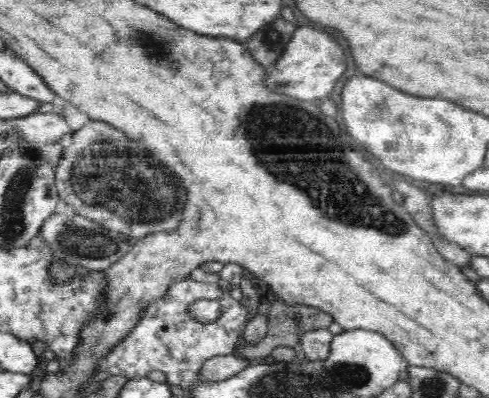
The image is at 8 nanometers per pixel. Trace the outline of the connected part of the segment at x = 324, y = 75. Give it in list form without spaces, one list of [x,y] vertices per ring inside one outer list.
[[[299,26],[284,48],[284,53],[269,68],[265,76],[265,85],[273,91],[284,93],[285,96],[296,97],[297,100],[311,101],[329,94],[343,70],[347,68],[341,46],[333,40],[333,36],[325,32],[317,32],[309,26]]]

